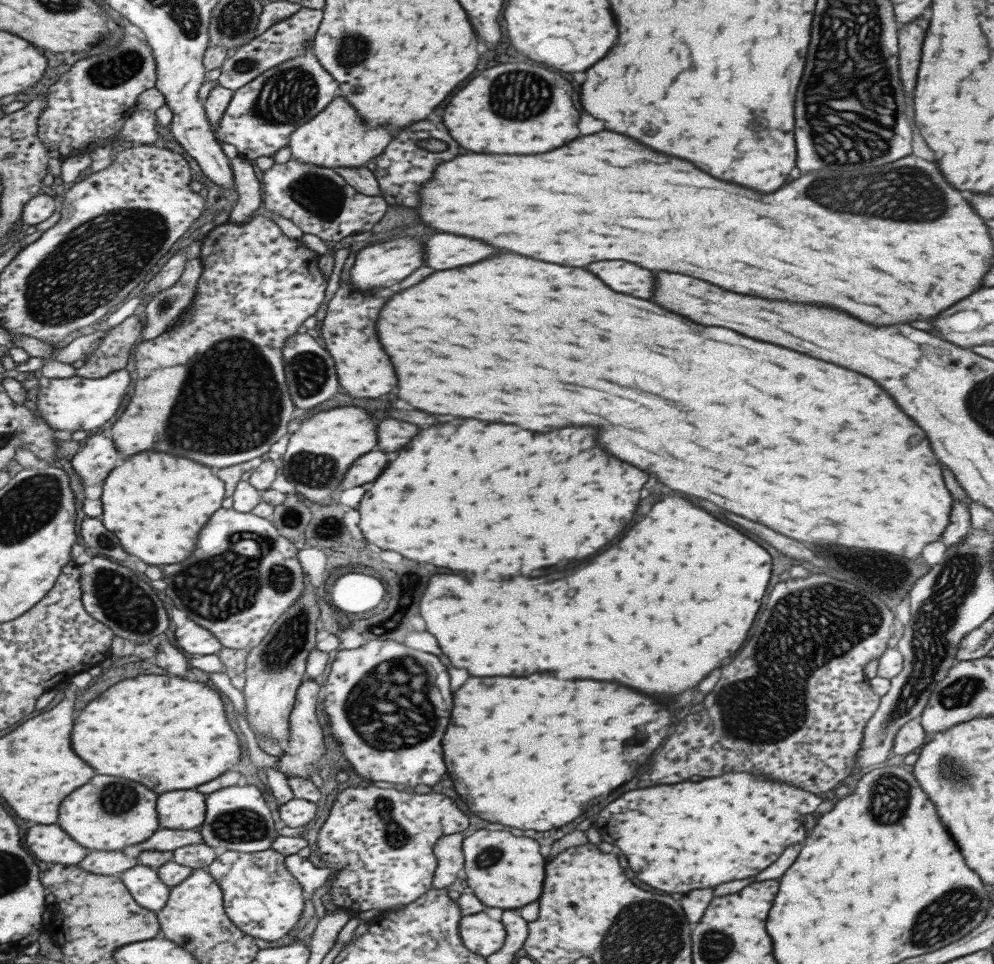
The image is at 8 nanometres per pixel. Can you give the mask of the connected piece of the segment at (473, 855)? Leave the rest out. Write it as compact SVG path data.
M477 830L462 840L465 884L489 908L518 909L536 901L543 884L543 858L535 840L499 830Z

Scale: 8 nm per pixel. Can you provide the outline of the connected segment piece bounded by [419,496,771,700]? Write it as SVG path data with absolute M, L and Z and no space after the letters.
M667 496L667 498L663 498L663 500L659 500L659 502L655 502L653 506L651 506L651 510L637 522L637 524L633 524L625 534L623 534L623 538L621 540L617 540L617 544L613 544L613 546L609 546L609 548L605 548L601 554L597 554L597 556L593 556L591 560L585 560L585 562L581 562L579 566L575 566L575 568L571 568L571 570L561 570L561 572L557 572L557 574L551 574L551 576L557 576L557 578L549 578L549 576L543 576L543 578L511 578L511 580L491 580L491 588L481 588L479 584L475 584L473 580L469 582L469 580L465 580L465 578L461 578L461 576L457 576L457 574L435 574L435 576L431 576L429 578L429 582L427 582L427 588L425 588L425 592L423 592L423 596L421 596L421 600L419 600L419 616L425 620L425 630L431 634L431 636L435 636L435 640L437 640L437 644L439 644L439 648L441 648L441 652L445 654L445 656L449 656L449 660L451 660L451 664L455 666L455 668L465 668L471 676L525 676L525 674L531 674L531 672L543 672L543 670L549 670L549 672L555 672L555 674L565 674L565 678L567 680L573 680L573 678L577 678L577 680L585 680L585 678L593 678L593 680L609 680L609 682L619 682L619 684L625 684L625 686L631 686L631 688L641 688L641 690L637 690L637 692L643 692L643 694L651 694L651 696L655 696L655 698L673 698L673 696L677 696L677 694L681 694L683 690L687 690L687 688L691 688L693 684L697 684L707 672L711 672L713 668L717 668L719 666L719 660L723 660L723 658L727 658L727 656L731 656L735 650L739 650L739 646L741 646L741 642L745 640L745 636L747 636L747 630L749 630L749 626L753 624L753 618L755 618L755 614L757 614L757 610L759 610L759 606L761 606L761 598L763 598L763 592L765 592L765 588L767 588L767 584L769 584L769 568L771 568L771 558L769 558L769 554L761 548L761 546L757 546L753 540L749 540L749 538L745 538L743 534L739 534L737 530L733 530L733 528L729 528L729 526L725 526L723 522L719 522L719 520L715 520L713 516L709 516L705 510L701 510L701 508L697 508L697 506L693 506L691 502L687 502L687 500L683 500L683 498L679 498L679 496Z

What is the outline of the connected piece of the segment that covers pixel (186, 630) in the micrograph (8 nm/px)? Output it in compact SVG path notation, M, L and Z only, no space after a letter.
M189 619L175 629L174 635L178 648L192 656L216 655L223 647L209 631Z

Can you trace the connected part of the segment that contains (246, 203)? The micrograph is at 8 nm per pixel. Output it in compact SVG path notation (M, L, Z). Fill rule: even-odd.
M237 156L230 159L233 186L237 192L237 202L229 212L227 221L244 223L255 212L261 211L262 200L259 199L259 182L253 166L245 158Z

